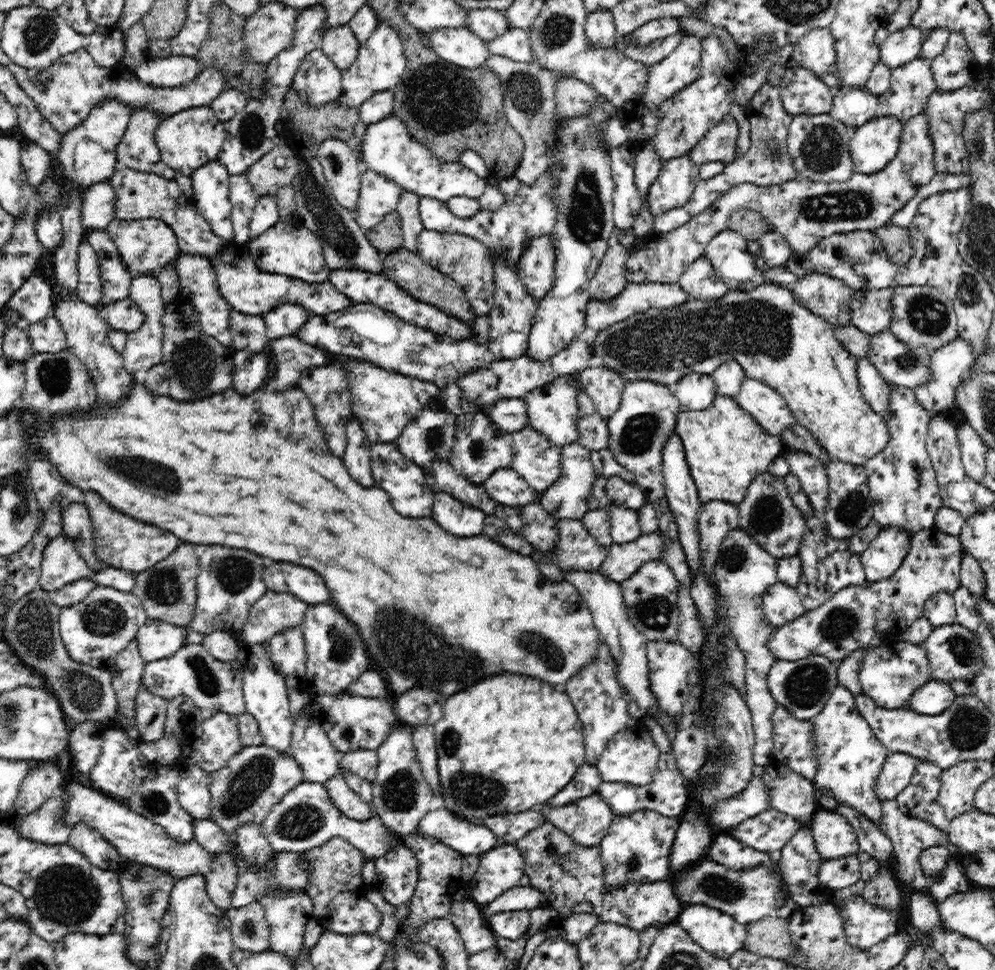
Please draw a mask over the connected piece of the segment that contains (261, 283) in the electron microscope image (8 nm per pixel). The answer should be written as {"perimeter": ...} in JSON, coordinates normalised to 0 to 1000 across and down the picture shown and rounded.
{"perimeter":[[[228,251],[215,266],[211,266],[217,281],[217,293],[223,306],[235,321],[250,325],[265,325],[281,313],[299,313],[312,325],[329,325],[348,320],[355,312],[330,289],[325,292],[309,292],[284,282],[259,278],[254,264],[245,251]]]}

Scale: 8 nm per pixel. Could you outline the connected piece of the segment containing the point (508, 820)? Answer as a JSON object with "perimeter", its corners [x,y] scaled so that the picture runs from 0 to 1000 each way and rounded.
{"perimeter":[[[536,833],[521,838],[490,841],[484,845],[484,849],[490,853],[501,866],[517,869],[531,861],[533,856],[545,852],[548,846],[543,835]]]}

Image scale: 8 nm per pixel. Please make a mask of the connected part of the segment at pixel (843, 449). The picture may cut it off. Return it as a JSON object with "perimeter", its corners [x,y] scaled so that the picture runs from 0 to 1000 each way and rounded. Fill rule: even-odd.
{"perimeter":[[[768,292],[754,301],[744,301],[732,298],[724,307],[718,309],[702,309],[689,308],[689,311],[682,313],[681,316],[675,318],[652,318],[647,322],[642,322],[639,325],[632,326],[629,330],[624,330],[617,335],[613,335],[609,339],[602,340],[600,347],[594,354],[595,366],[597,368],[605,367],[609,373],[609,378],[617,381],[628,395],[638,394],[638,392],[654,392],[654,394],[667,396],[671,400],[675,400],[682,392],[687,391],[694,385],[716,386],[728,373],[738,371],[748,380],[748,387],[751,390],[758,392],[766,392],[766,395],[773,397],[774,400],[780,402],[784,409],[788,410],[790,418],[797,425],[797,429],[801,435],[808,439],[822,454],[824,459],[833,468],[837,474],[844,474],[855,479],[867,479],[871,474],[874,474],[879,468],[886,466],[888,461],[894,455],[894,447],[886,428],[880,426],[870,415],[866,404],[864,403],[864,394],[861,388],[861,371],[854,363],[852,363],[846,354],[840,348],[837,336],[828,329],[828,327],[818,324],[810,316],[806,315],[798,307],[797,301],[792,296],[787,296],[780,292]]]}

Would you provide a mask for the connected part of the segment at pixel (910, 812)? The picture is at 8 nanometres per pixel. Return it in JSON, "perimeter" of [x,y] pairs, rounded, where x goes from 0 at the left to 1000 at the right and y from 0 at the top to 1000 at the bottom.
{"perimeter":[[[923,782],[919,798],[911,812],[899,824],[913,843],[924,843],[952,858],[956,846],[942,826],[946,809],[946,793],[934,784]]]}

